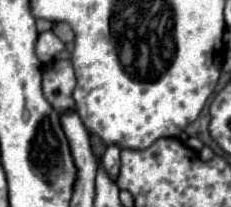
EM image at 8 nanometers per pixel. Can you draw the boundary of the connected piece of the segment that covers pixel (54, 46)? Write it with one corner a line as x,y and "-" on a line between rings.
44,31
38,35
36,55
42,63
52,63
62,49
64,49
64,43
52,31

